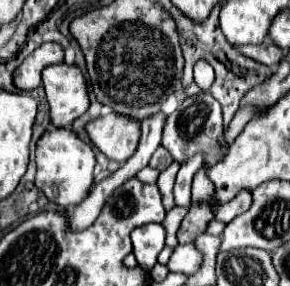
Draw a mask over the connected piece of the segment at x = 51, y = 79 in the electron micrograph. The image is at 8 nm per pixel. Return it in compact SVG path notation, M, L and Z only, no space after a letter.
M59 63L43 71L43 87L51 109L51 127L71 127L89 107L87 83L79 67Z

